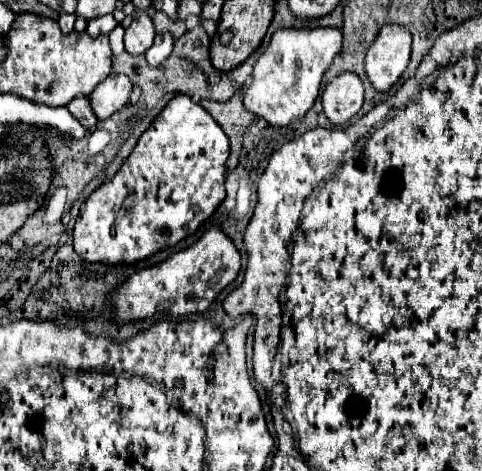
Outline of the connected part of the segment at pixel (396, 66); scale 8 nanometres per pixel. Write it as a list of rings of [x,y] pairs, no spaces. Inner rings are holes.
[[[388,24],[366,52],[366,76],[376,92],[388,92],[404,74],[410,62],[410,32]]]

